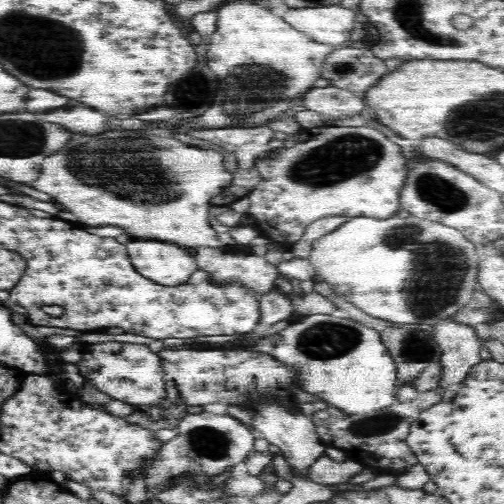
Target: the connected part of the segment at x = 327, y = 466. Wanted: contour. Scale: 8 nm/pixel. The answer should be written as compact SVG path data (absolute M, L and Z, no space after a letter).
M322 454L312 466L308 467L308 472L305 474L305 479L317 482L318 484L334 485L340 482L346 482L350 476L362 472L365 466L358 462L334 462L332 458L328 458L326 454Z

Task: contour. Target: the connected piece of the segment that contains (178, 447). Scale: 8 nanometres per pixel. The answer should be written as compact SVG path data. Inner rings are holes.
M210 412L188 414L180 420L178 430L179 435L164 444L164 448L156 458L156 464L148 470L144 478L148 490L152 492L174 478L212 477L222 474L226 468L244 462L254 450L254 440L257 439L257 433L252 432L252 428L228 414L220 414L220 416Z

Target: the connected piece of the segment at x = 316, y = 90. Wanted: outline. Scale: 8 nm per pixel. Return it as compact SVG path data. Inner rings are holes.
M328 85L314 87L310 92L304 93L302 106L306 110L318 112L324 120L330 118L350 118L354 114L365 112L364 102L353 92L346 92L341 88Z

